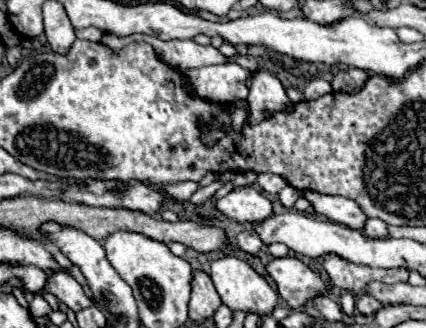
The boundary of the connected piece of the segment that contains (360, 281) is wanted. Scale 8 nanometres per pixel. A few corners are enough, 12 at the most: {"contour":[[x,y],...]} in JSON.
{"contour":[[324,256],[334,286],[360,294],[372,280],[396,284],[408,270],[356,266],[338,256]]}

